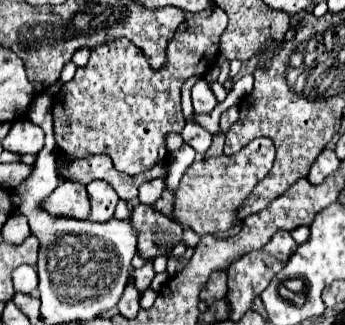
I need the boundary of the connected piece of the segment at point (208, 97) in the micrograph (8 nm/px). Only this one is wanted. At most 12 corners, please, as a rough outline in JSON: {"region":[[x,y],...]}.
{"region":[[206,80],[192,88],[196,114],[212,112],[216,96]]}

